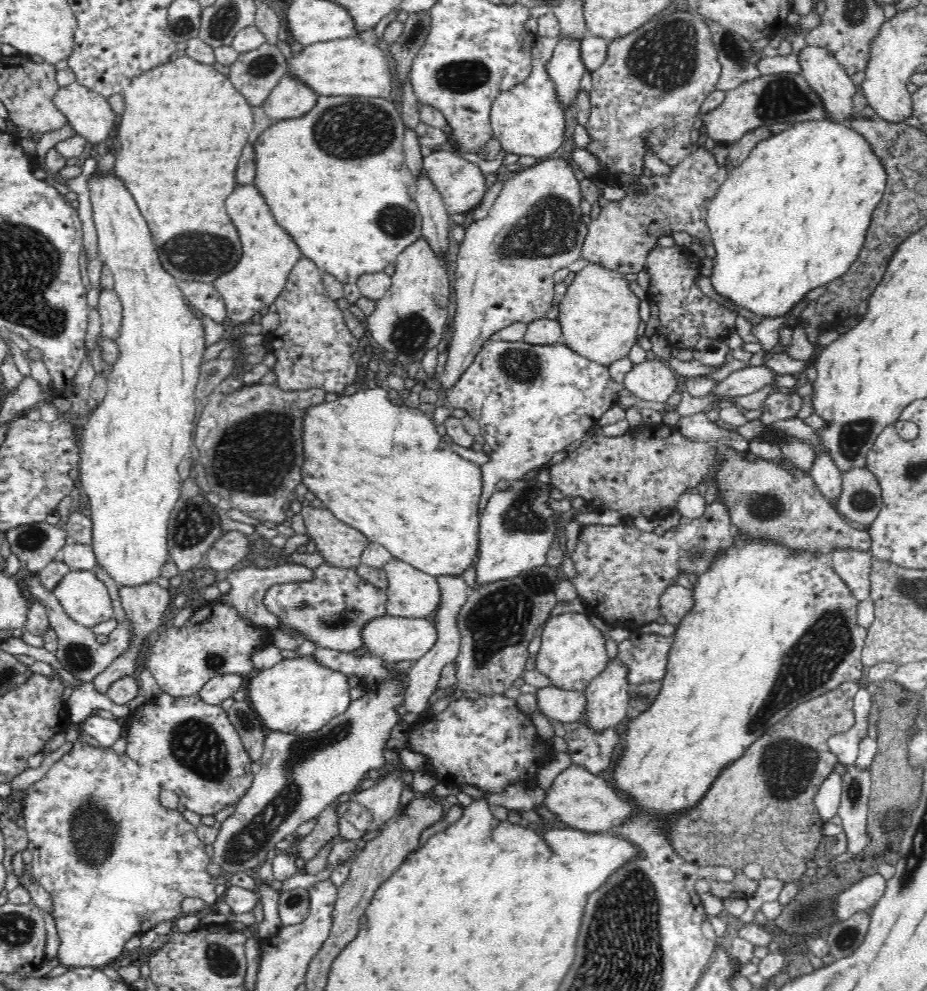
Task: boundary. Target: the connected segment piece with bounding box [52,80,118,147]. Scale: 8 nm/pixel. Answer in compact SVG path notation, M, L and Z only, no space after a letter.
M76 80L59 86L52 102L64 113L76 134L87 140L89 147L104 142L118 121L118 114L104 95Z

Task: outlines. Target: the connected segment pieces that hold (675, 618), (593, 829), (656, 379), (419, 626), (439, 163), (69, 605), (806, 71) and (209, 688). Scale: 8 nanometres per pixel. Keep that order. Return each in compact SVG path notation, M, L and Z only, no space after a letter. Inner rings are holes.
M676 584L664 589L659 596L658 604L661 616L676 626L693 607L693 594L689 588Z
M576 765L556 774L552 784L544 790L542 804L554 814L556 822L584 834L608 833L608 830L614 825L619 825L631 811L627 800L621 798L599 775Z
M656 358L633 363L621 384L640 400L664 403L678 391L681 380L666 362Z
M384 615L370 619L363 624L359 638L361 638L363 654L384 660L384 663L408 664L420 658L420 655L423 655L431 647L435 639L435 630L430 619Z
M433 151L426 156L422 155L421 170L427 176L428 181L432 183L432 187L436 189L437 194L441 196L442 202L450 215L473 211L480 205L488 190L484 174L478 165L464 159L456 151Z
M70 569L54 587L53 593L70 618L86 627L112 618L112 601L107 587L95 571Z
M806 47L798 55L801 75L821 102L821 112L829 122L848 125L856 113L852 105L852 96L856 94L857 79L851 77L845 68L828 51L818 47Z
M222 674L207 678L199 686L199 689L195 692L195 696L206 704L220 705L223 700L232 697L238 690L244 687L246 687L246 685L241 676Z

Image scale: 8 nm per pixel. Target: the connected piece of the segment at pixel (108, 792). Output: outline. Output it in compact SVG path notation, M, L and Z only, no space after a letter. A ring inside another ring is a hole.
M77 740L71 750L56 760L44 777L32 784L27 789L25 802L21 806L22 816L25 820L26 834L28 835L28 849L32 852L32 878L52 897L52 918L56 923L56 936L58 936L58 948L56 948L56 960L62 968L97 967L111 965L111 961L118 958L123 952L123 946L134 936L154 929L165 920L175 921L183 914L183 902L186 898L198 898L207 903L212 914L220 913L217 908L219 896L216 893L218 883L209 873L208 866L213 864L213 858L206 852L206 844L196 835L196 827L176 810L166 808L160 803L158 784L144 774L138 763L128 758L125 753L118 754L112 747L90 746L88 743Z

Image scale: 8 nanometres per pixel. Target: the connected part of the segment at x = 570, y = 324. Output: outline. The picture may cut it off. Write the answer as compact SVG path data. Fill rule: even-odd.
M589 263L575 274L574 280L561 296L557 326L561 343L568 350L600 366L608 366L628 356L636 342L640 300L630 289L624 275L602 268L599 264Z

